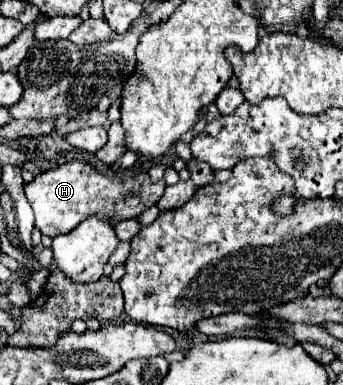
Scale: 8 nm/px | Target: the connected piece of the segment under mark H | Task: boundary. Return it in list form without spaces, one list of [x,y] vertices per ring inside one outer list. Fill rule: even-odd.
[[[70,161],[56,169],[48,169],[38,173],[34,181],[24,185],[24,193],[28,203],[36,213],[36,227],[50,237],[70,233],[82,219],[96,213],[100,217],[114,217],[114,221],[138,217],[150,205],[154,205],[166,189],[164,181],[152,183],[148,173],[132,175],[132,179],[112,179],[100,173],[88,161]]]

